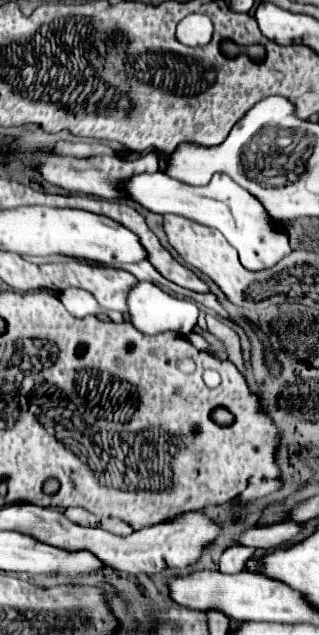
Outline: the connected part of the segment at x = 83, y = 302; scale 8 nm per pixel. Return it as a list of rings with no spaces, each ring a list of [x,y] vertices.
[[[64,289],[58,293],[60,301],[64,303],[64,307],[74,315],[74,317],[86,317],[86,315],[107,315],[114,322],[122,322],[123,316],[119,312],[106,311],[98,307],[98,303],[94,301],[94,297],[88,291],[82,289]]]

